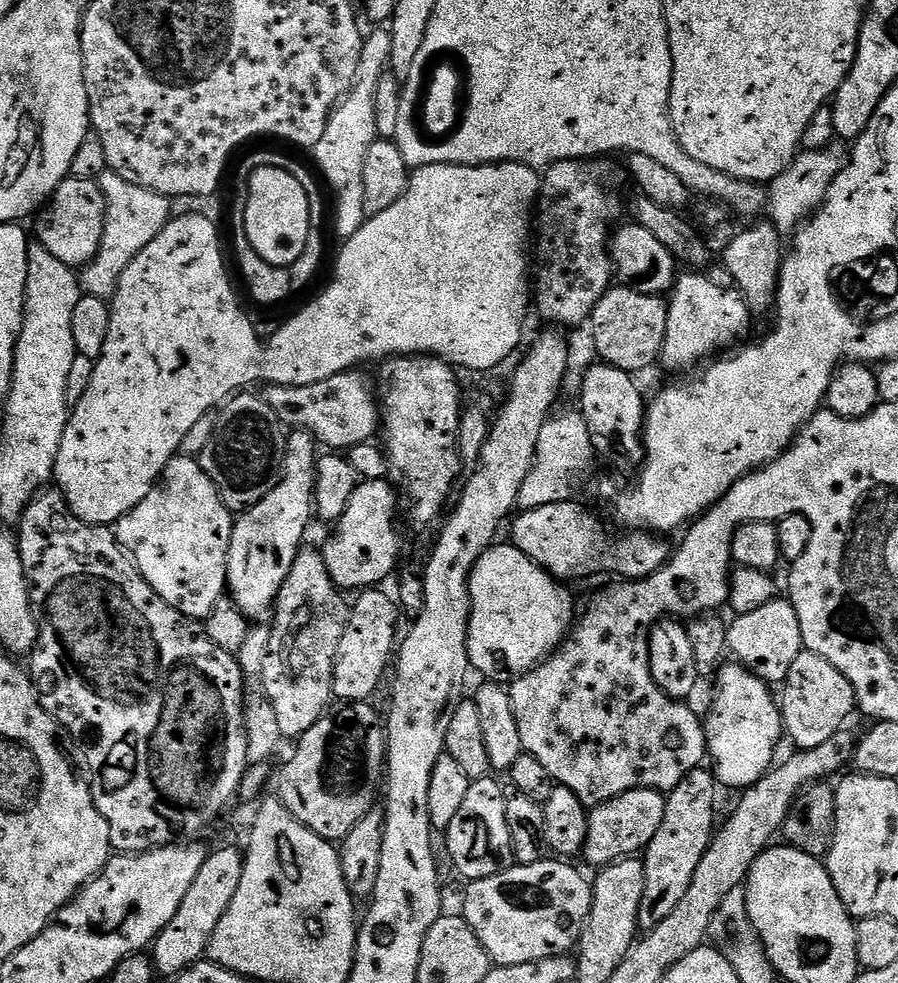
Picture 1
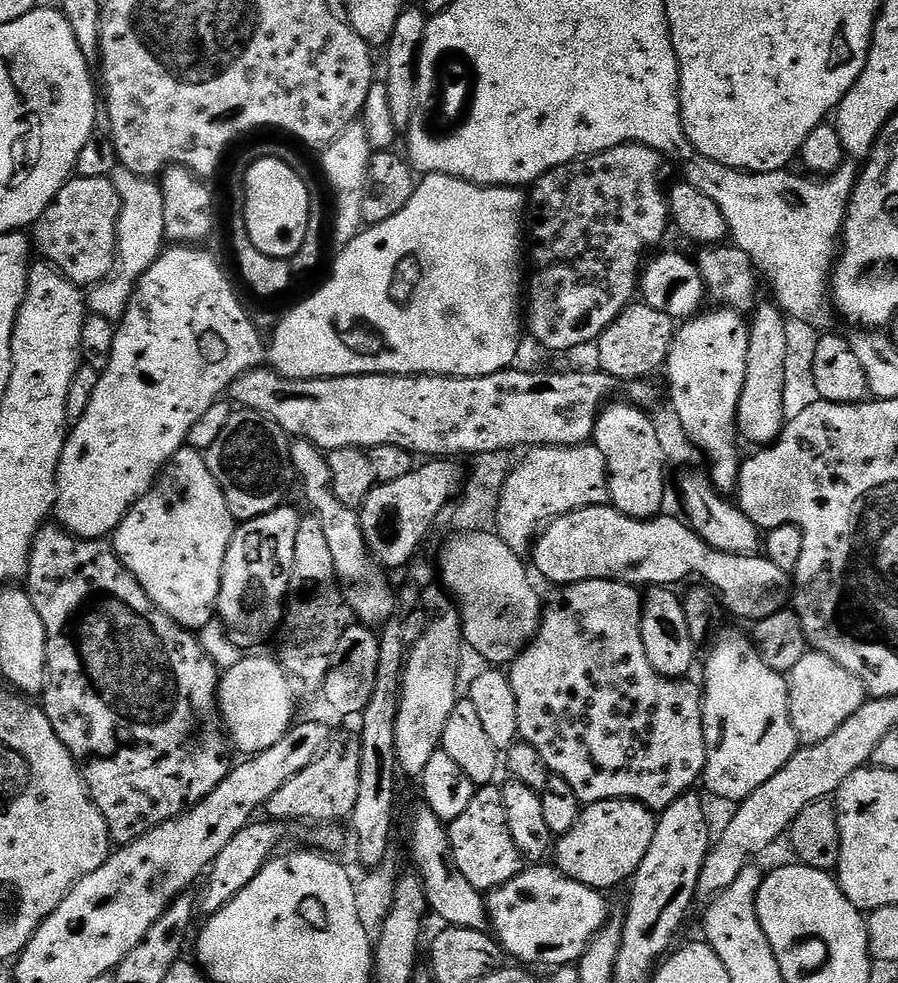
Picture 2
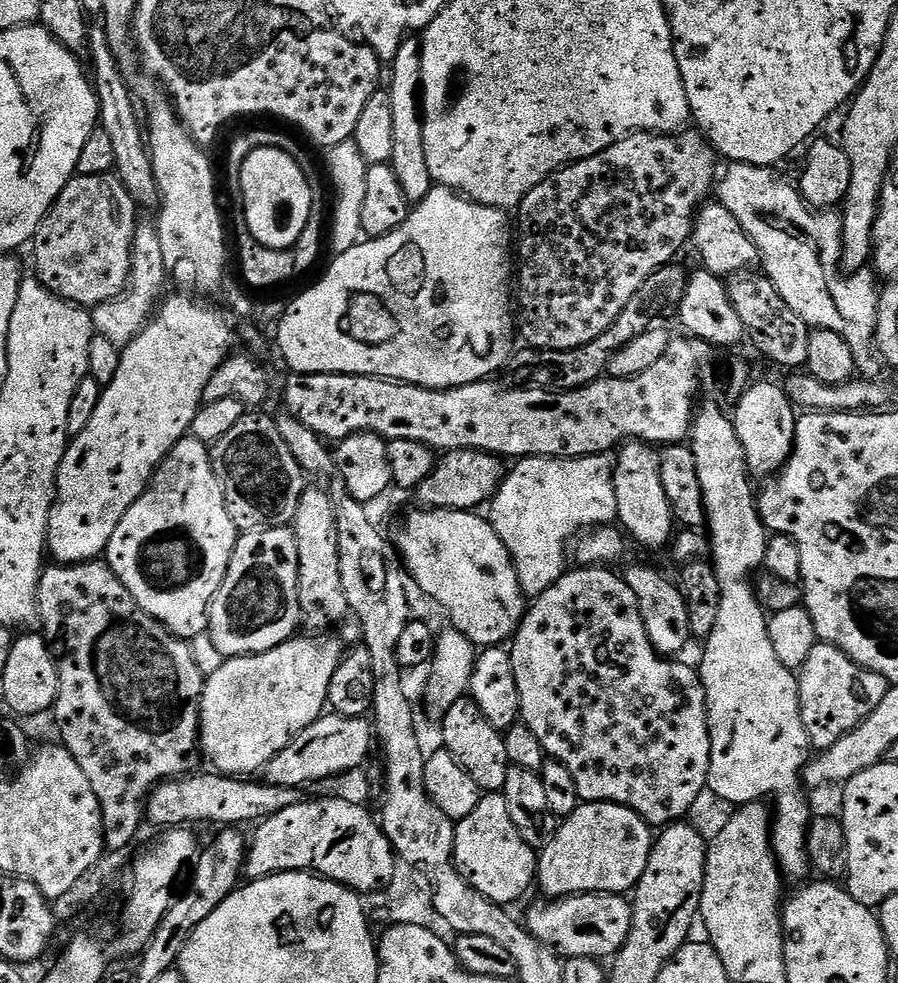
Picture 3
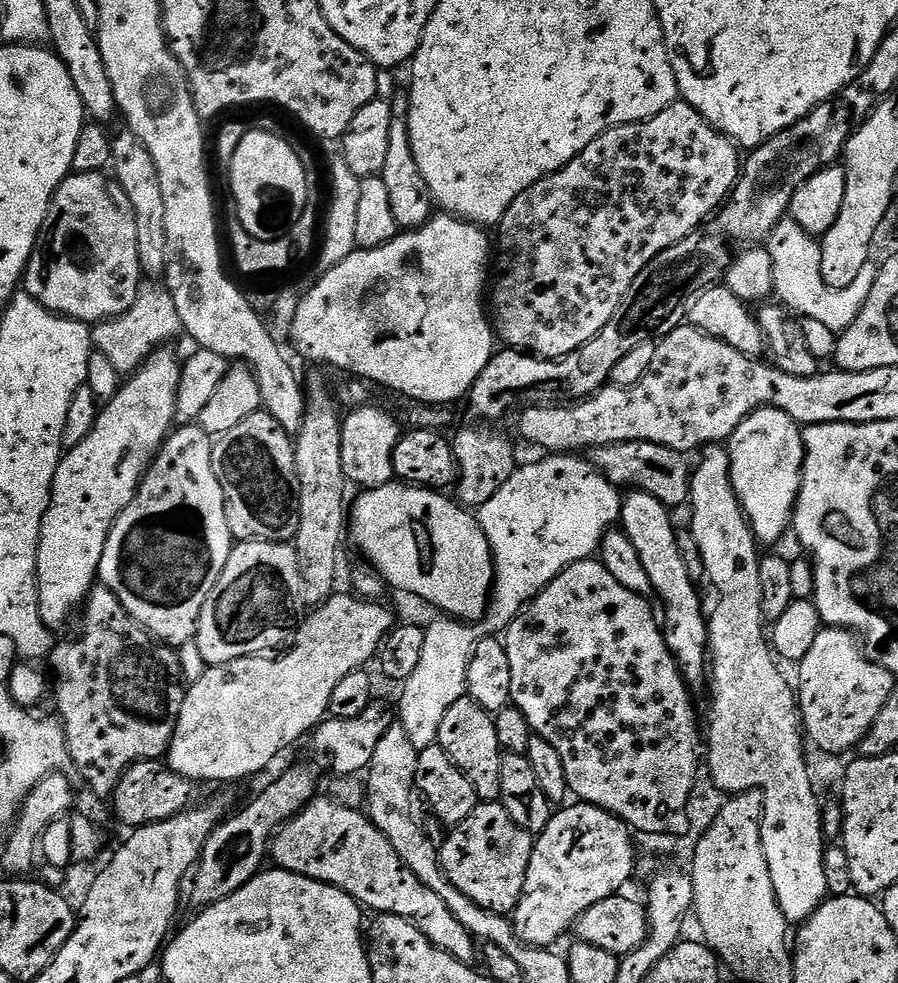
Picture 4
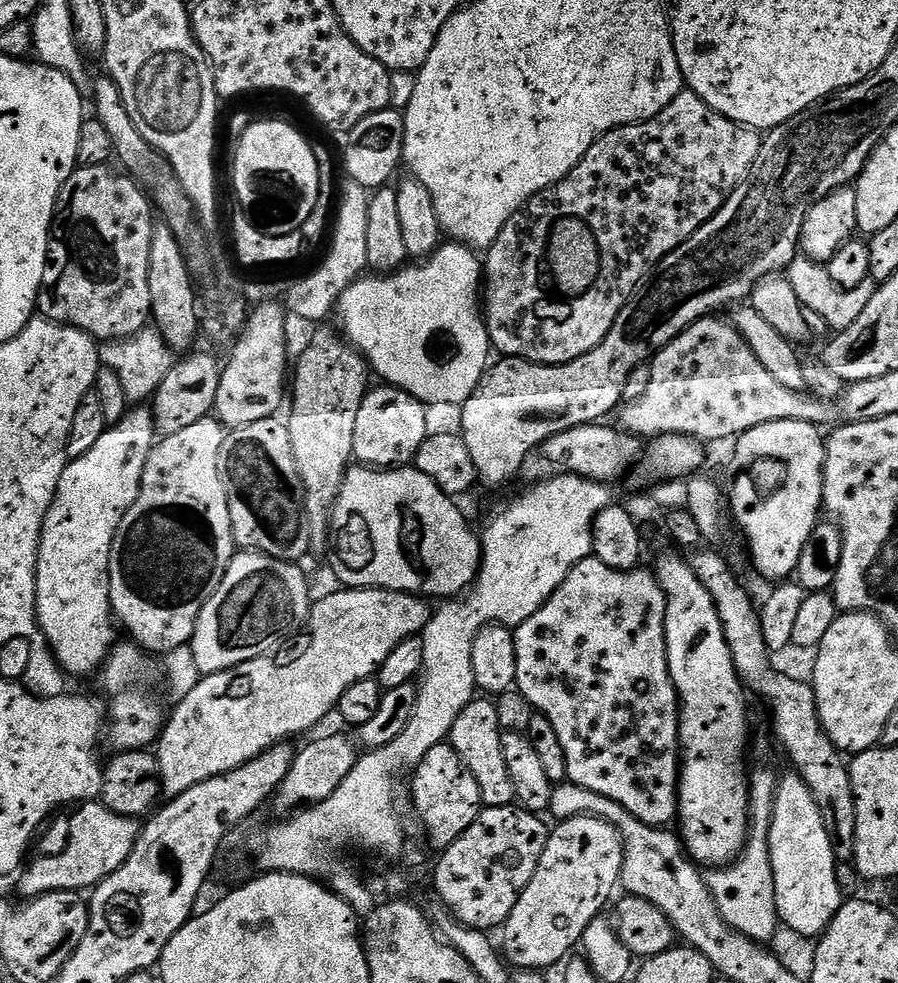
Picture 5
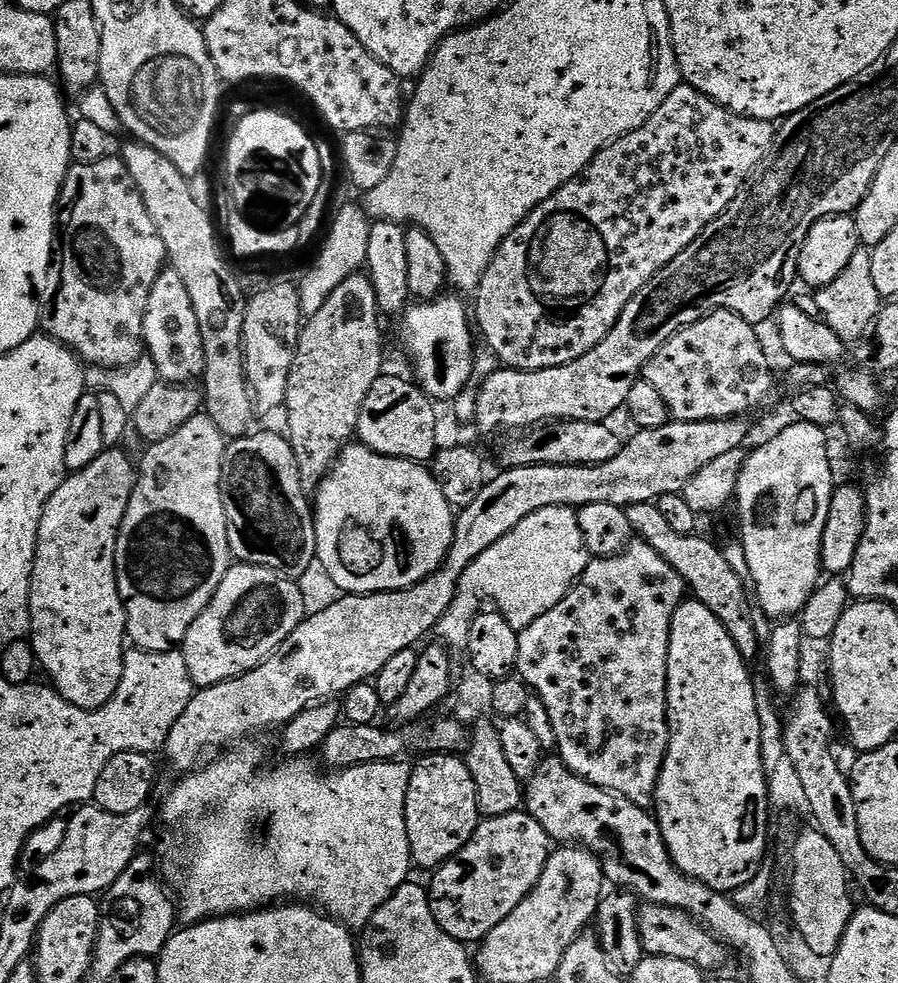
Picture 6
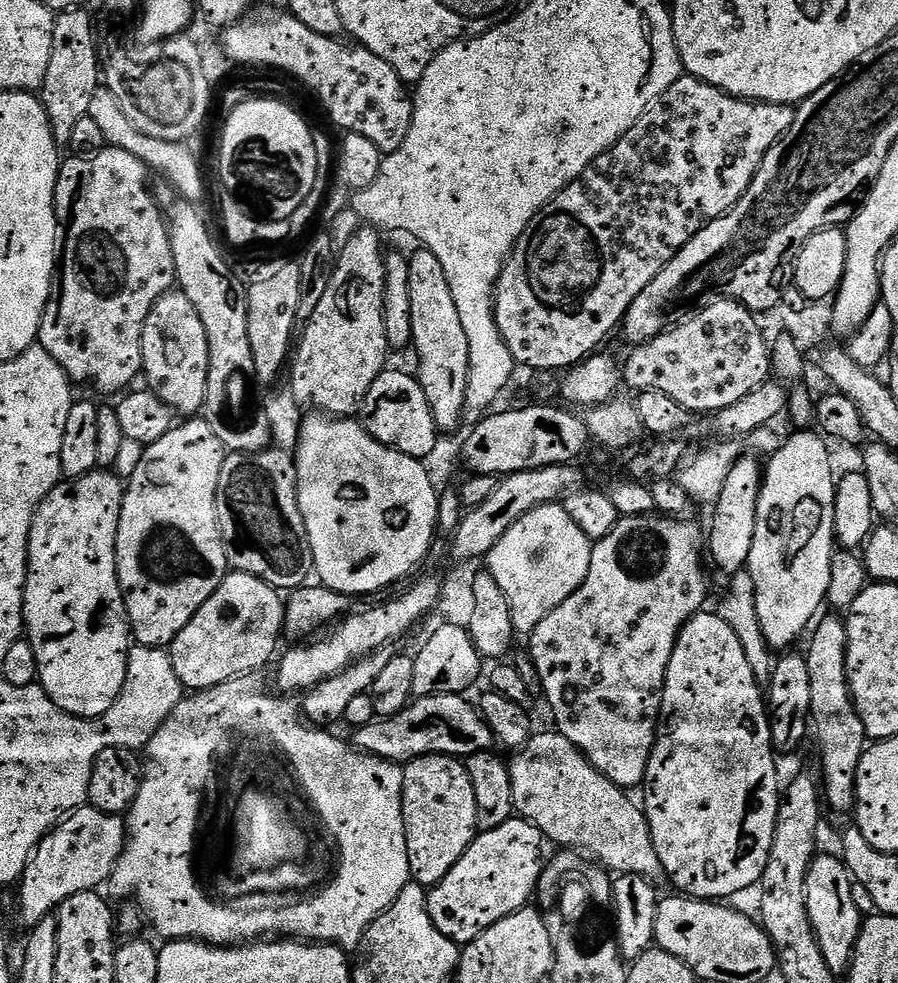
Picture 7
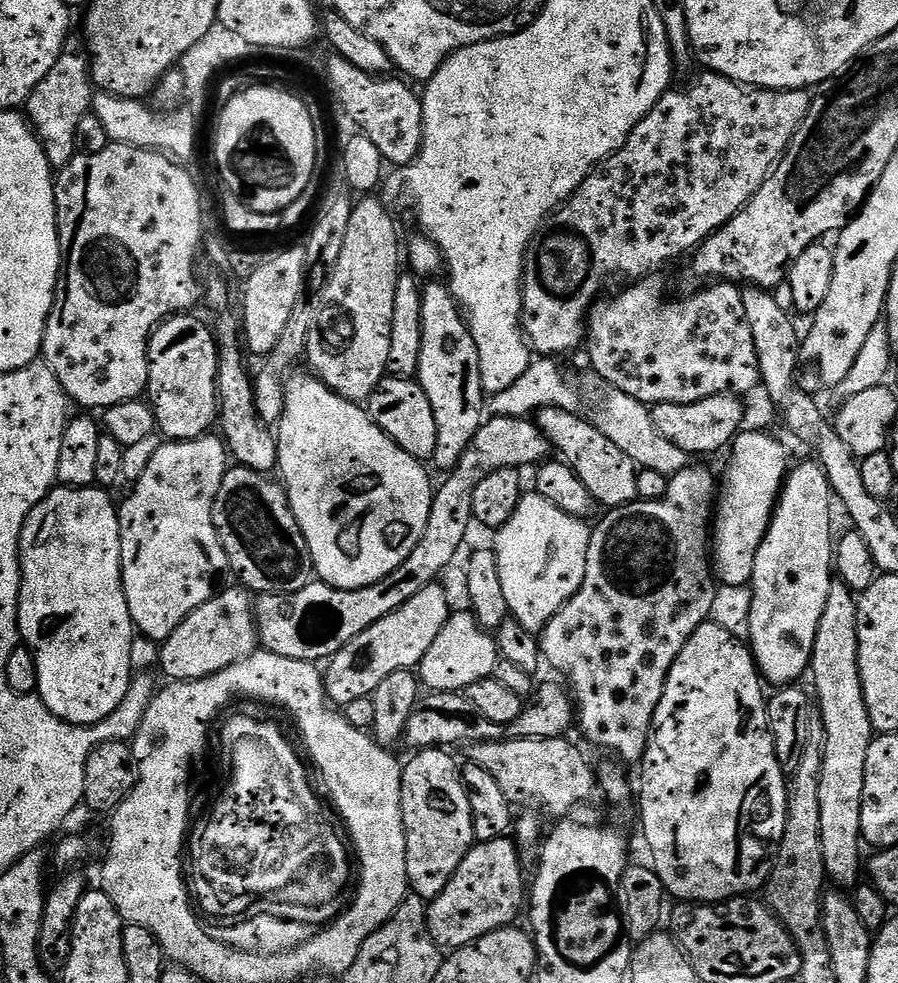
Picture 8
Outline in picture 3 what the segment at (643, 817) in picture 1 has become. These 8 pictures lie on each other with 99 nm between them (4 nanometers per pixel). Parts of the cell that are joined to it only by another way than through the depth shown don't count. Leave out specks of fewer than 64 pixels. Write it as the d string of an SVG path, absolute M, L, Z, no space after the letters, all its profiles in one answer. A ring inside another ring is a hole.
M582 802L569 816L559 821L556 833L546 847L539 849L536 861L535 883L548 898L582 896L593 892L628 894L636 887L646 870L646 862L652 853L653 829L634 810L621 804Z

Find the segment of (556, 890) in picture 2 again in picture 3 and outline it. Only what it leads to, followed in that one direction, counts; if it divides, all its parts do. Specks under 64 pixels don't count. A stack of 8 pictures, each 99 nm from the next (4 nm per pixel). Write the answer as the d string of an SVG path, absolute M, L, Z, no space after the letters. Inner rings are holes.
M593 892L582 896L552 898L548 904L536 904L528 912L526 927L534 938L538 938L548 948L553 948L561 957L595 956L597 958L615 957L622 950L632 925L632 906L623 895L610 892Z

